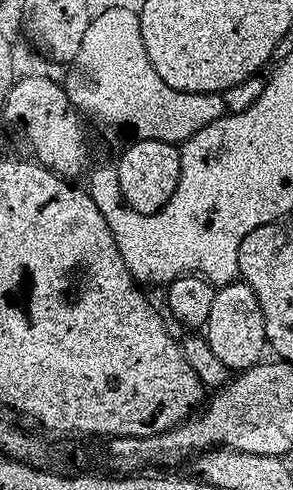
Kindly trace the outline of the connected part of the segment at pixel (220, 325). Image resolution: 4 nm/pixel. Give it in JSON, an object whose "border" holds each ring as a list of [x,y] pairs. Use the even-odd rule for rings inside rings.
{"border":[[[233,282],[222,284],[217,287],[214,294],[214,302],[210,306],[210,318],[202,329],[206,337],[210,350],[214,350],[216,355],[229,370],[243,370],[253,368],[261,359],[260,351],[266,348],[266,330],[264,329],[264,315],[262,306],[258,306],[258,298],[249,284],[243,282]]]}

